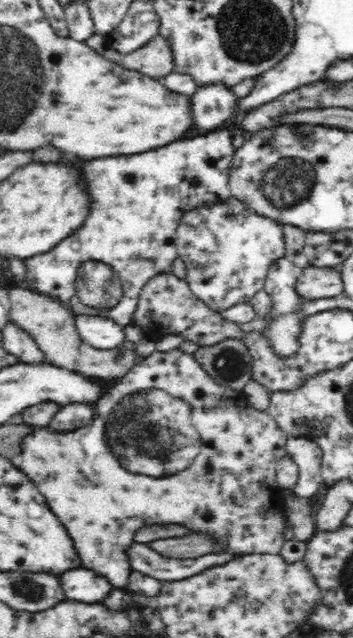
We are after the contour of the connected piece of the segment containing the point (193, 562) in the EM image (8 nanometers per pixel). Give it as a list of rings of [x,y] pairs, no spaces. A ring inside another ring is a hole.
[[[134,543],[129,550],[129,561],[133,571],[139,571],[153,578],[166,581],[176,581],[200,573],[215,565],[223,565],[238,555],[233,551],[217,551],[195,558],[167,557],[147,543]]]

